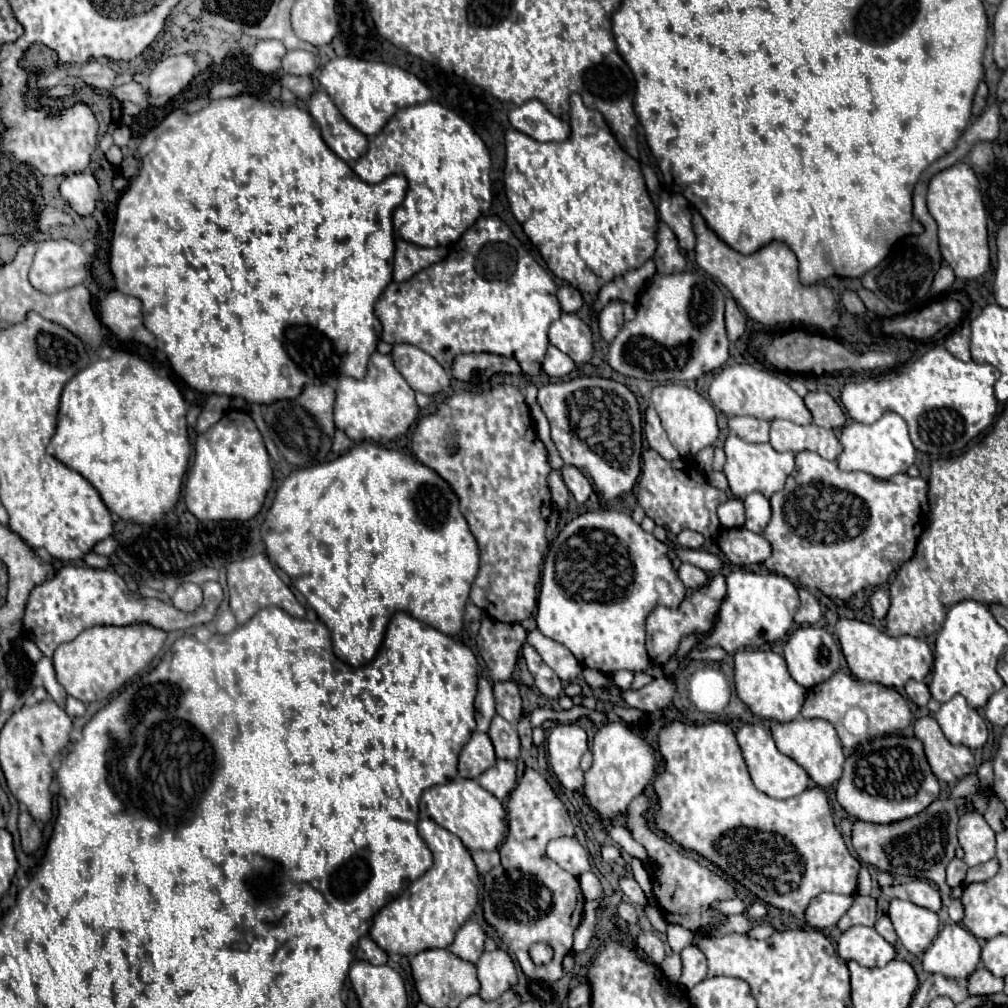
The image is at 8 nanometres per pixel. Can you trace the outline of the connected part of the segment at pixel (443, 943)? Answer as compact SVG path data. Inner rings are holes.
M421 818L417 822L417 830L433 854L433 866L421 878L417 878L399 898L389 902L375 914L369 934L387 954L393 952L407 956L419 954L429 948L447 948L453 942L455 932L469 920L477 906L479 876L463 842L431 818Z

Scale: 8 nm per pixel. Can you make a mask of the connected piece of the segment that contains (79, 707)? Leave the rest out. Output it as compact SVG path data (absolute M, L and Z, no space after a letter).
M69 696L69 698L67 698L67 704L65 704L65 712L67 712L71 718L75 718L75 716L83 716L83 714L85 714L85 704L79 702L77 698Z

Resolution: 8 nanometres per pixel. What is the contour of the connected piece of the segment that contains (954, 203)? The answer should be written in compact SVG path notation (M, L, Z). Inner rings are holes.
M957 162L951 168L937 172L929 182L927 208L939 226L939 250L943 260L961 280L973 280L989 268L987 246L987 216L979 194L979 182L967 162Z

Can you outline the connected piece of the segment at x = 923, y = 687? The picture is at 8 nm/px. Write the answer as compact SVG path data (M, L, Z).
M917 680L907 682L905 694L907 694L907 698L909 698L915 706L919 706L919 708L925 708L927 702L929 702L929 698L931 698L927 684L925 684L925 682L917 682Z

